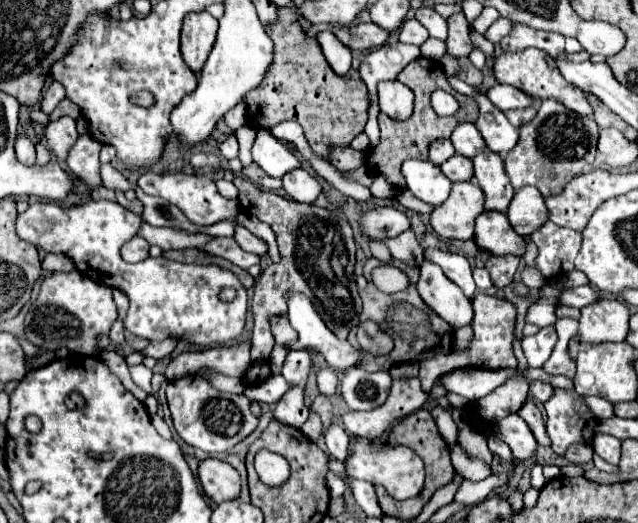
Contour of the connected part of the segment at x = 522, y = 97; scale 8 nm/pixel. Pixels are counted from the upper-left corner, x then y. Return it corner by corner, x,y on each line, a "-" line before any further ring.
496,84
494,88
490,88
488,98
494,106
498,106
504,112
512,108
528,108
536,104
536,98
530,98
528,94
522,94
522,90
506,84

